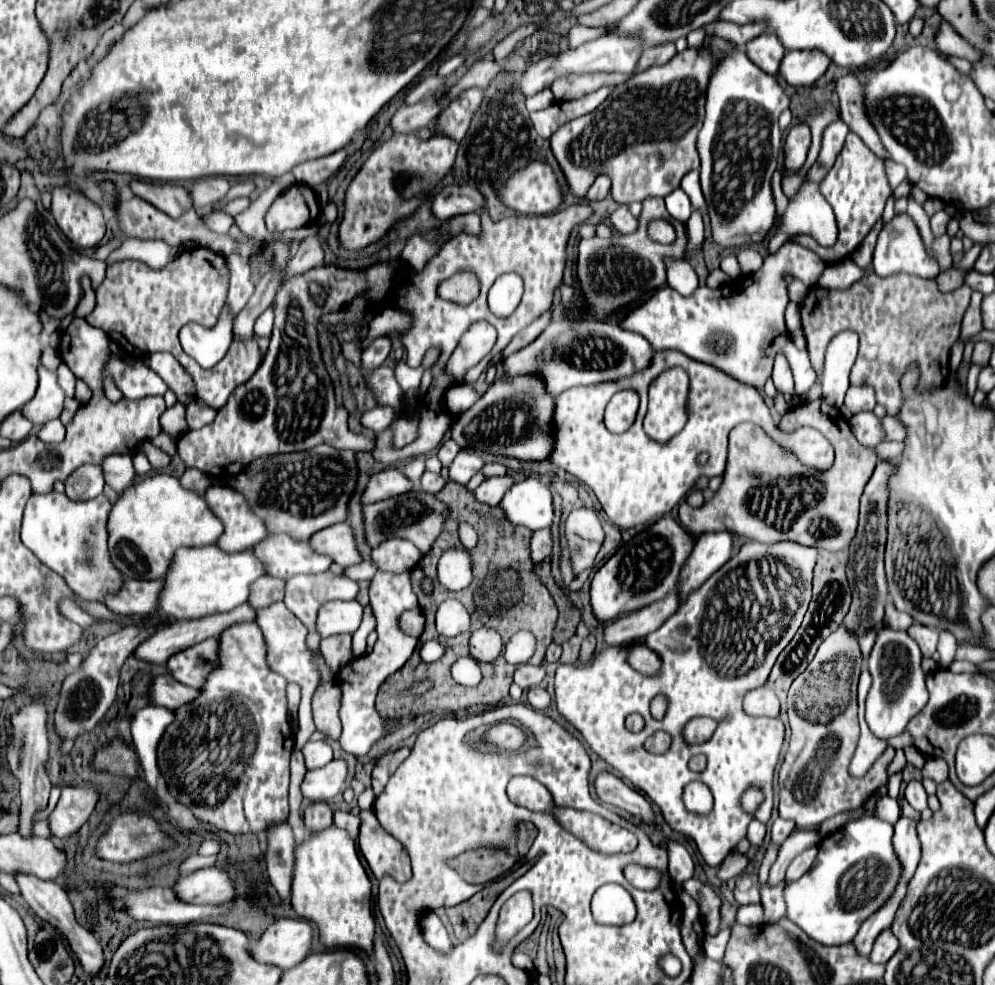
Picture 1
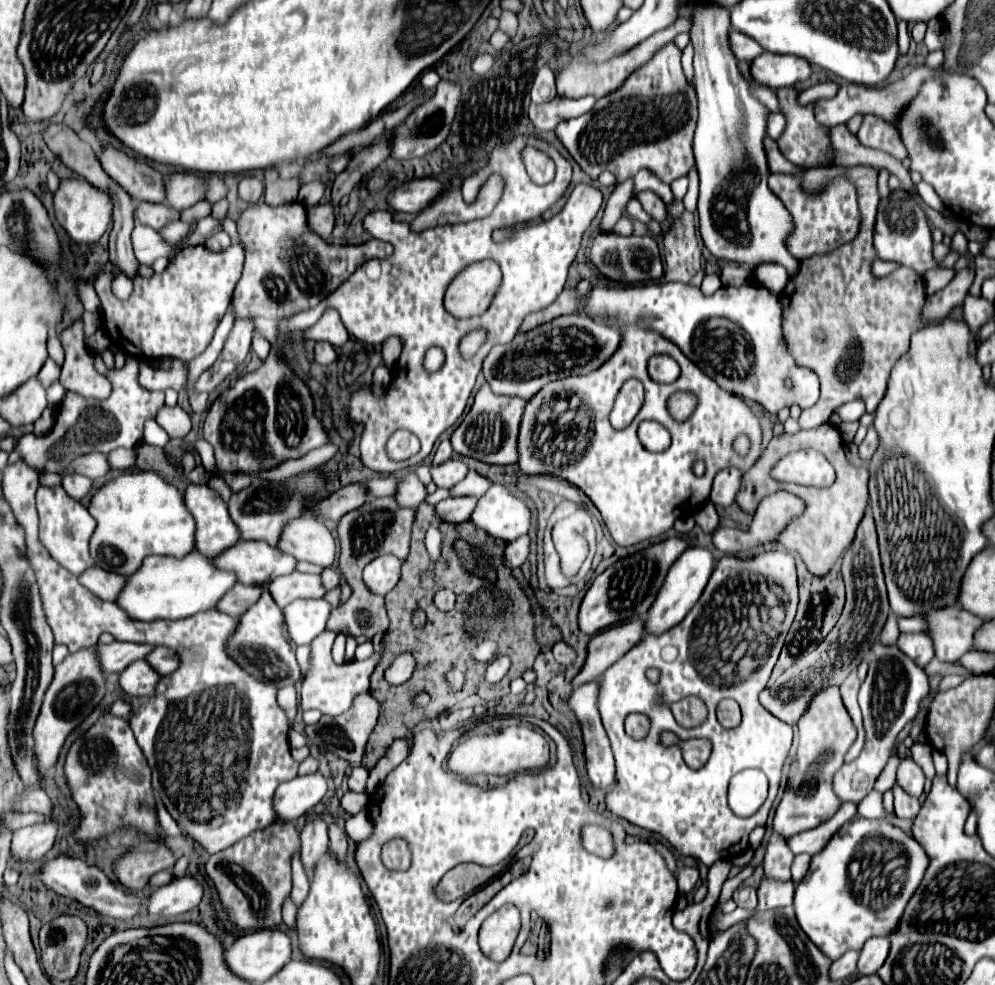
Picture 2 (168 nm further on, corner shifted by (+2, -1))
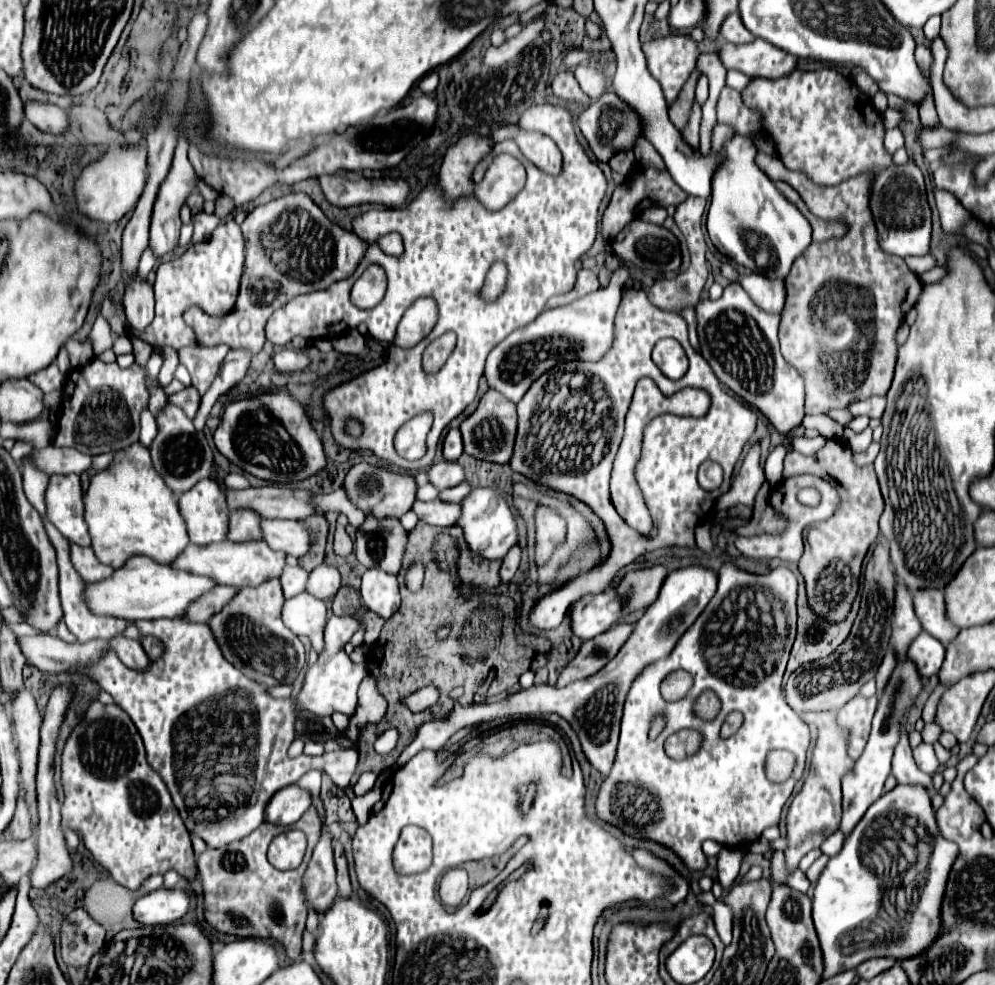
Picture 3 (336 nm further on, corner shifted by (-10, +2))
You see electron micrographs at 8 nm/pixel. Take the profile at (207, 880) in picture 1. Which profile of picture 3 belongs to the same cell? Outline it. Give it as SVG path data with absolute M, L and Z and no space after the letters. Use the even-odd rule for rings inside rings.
M158 889L134 903L132 917L142 925L170 925L188 911L190 895L178 889Z

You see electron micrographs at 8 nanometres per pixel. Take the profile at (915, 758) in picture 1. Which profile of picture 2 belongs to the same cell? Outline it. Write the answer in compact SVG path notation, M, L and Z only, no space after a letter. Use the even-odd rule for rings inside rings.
M914 744L910 748L910 758L922 768L922 772L926 774L926 788L924 794L928 794L930 790L930 782L934 778L934 766L932 766L932 746L930 744Z

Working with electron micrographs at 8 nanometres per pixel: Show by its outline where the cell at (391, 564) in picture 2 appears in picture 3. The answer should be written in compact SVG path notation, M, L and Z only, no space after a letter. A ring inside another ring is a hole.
M368 569L362 575L360 587L366 607L382 619L390 619L400 607L400 591L396 575L388 575L380 569Z

